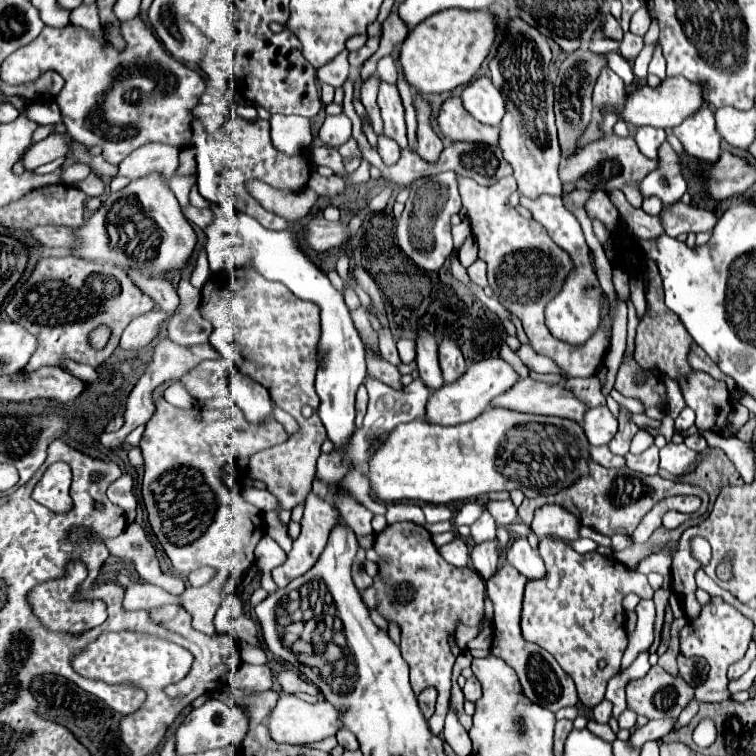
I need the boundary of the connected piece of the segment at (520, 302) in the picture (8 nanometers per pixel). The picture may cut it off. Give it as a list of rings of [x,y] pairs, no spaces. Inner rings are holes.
[[[512,175],[500,179],[492,187],[482,187],[476,181],[464,177],[458,179],[458,185],[462,195],[462,205],[468,209],[470,227],[480,247],[478,257],[488,265],[488,283],[498,301],[522,321],[522,327],[530,337],[530,343],[536,349],[536,353],[554,359],[568,373],[568,377],[594,375],[602,365],[606,349],[610,347],[612,319],[610,319],[608,297],[604,295],[604,313],[600,327],[584,345],[570,345],[566,341],[556,339],[544,323],[544,309],[562,289],[562,283],[574,269],[572,265],[574,261],[564,249],[556,247],[556,243],[548,239],[546,229],[538,221],[524,219],[514,207],[506,205],[510,193],[516,191],[516,179]]]

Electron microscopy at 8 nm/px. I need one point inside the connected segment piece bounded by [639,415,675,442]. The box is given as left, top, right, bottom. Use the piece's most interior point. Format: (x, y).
(667, 428)

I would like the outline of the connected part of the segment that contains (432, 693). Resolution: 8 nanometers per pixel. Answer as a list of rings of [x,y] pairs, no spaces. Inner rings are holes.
[[[434,687],[424,689],[418,695],[418,705],[420,705],[420,711],[422,711],[424,719],[430,719],[432,713],[434,713],[434,705],[436,705],[436,689]]]

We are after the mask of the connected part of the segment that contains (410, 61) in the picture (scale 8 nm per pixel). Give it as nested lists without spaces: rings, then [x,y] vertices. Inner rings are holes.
[[[444,9],[412,27],[400,45],[398,63],[404,79],[420,93],[444,93],[474,79],[494,39],[494,17],[488,11]]]

